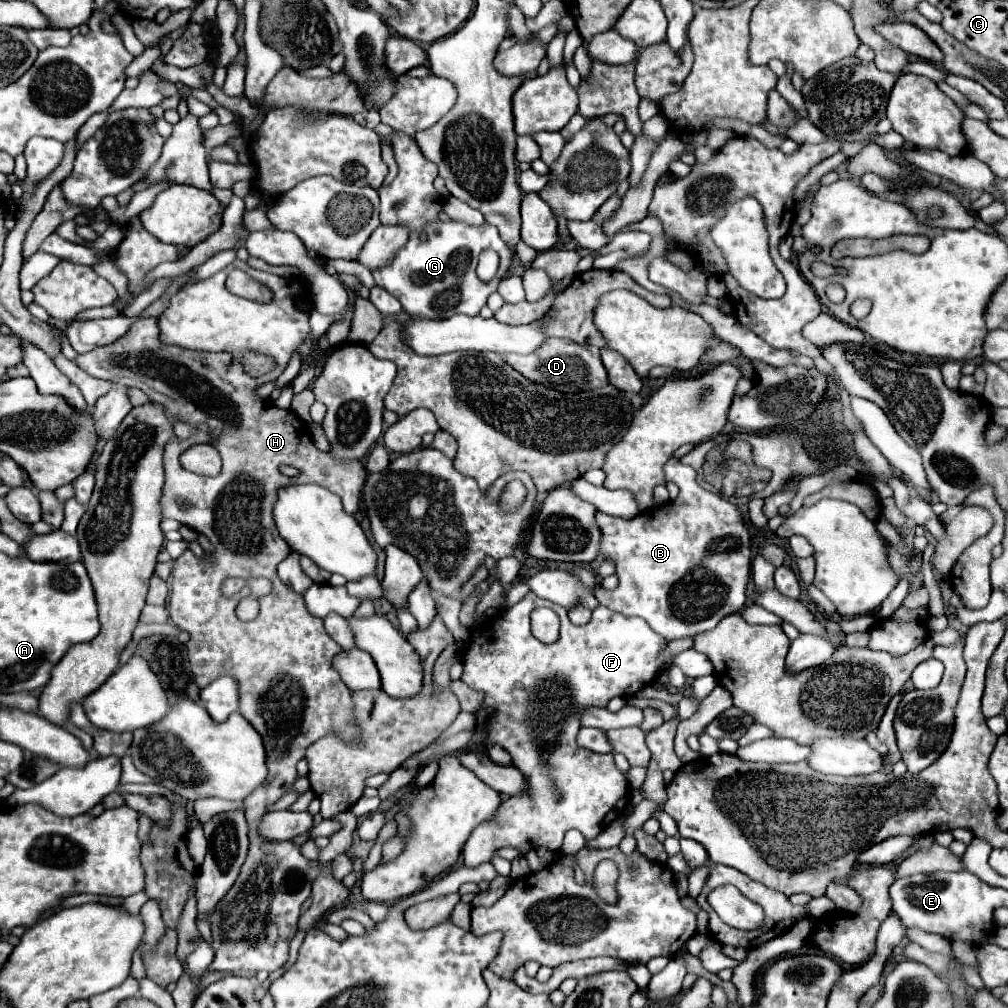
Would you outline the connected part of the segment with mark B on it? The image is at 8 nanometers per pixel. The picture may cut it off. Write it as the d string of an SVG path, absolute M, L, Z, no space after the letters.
M671 459L665 465L665 477L679 485L675 501L647 509L633 519L613 517L601 511L595 513L595 521L601 529L599 555L605 561L615 563L615 575L619 577L619 587L615 591L595 589L595 597L601 605L627 617L645 619L657 635L673 641L711 631L723 617L743 609L747 601L745 589L751 575L751 535L745 529L737 507L717 493L703 489L697 483L697 471L693 467Z

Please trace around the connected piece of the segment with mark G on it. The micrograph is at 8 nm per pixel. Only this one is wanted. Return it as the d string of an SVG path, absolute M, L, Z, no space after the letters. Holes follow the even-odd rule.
M453 219L433 221L423 227L423 233L427 235L425 243L419 241L419 233L421 231L413 231L409 235L409 241L395 253L391 263L371 271L375 285L391 291L391 295L399 299L403 311L409 315L427 319L445 319L457 313L479 315L481 307L487 303L487 297L497 291L499 281L509 271L515 251L499 237L499 231L489 223L475 227ZM483 249L493 249L501 257L497 277L491 283L481 283L475 275L475 265Z

